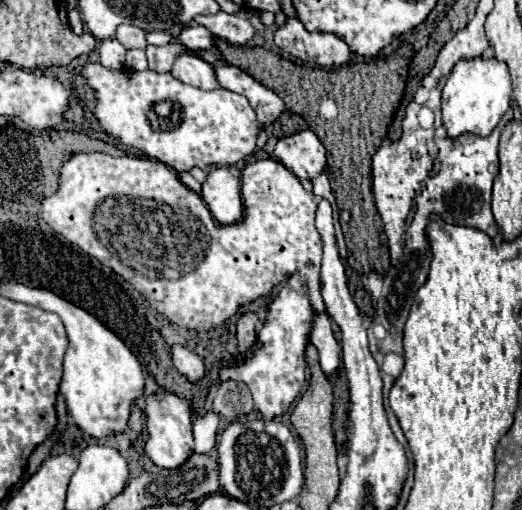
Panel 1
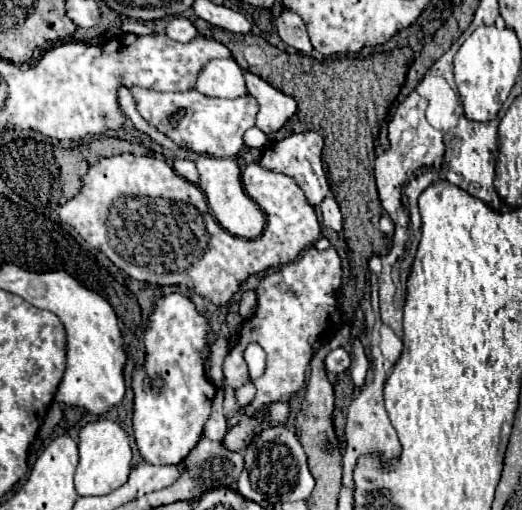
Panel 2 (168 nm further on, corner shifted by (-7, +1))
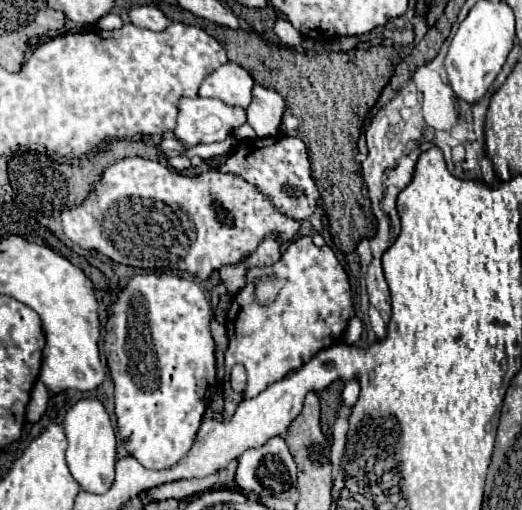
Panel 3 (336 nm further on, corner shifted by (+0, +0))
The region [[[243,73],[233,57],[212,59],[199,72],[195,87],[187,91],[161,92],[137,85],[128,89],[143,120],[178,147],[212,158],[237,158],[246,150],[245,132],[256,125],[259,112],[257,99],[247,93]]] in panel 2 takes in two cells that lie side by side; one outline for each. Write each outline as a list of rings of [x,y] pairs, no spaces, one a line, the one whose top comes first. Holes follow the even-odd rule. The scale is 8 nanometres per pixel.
[[[233,57],[208,60],[196,78],[195,89],[205,96],[239,98],[247,93],[243,73]]]
[[[137,85],[128,87],[139,115],[152,128],[165,134],[180,148],[212,158],[234,158],[246,150],[245,132],[256,125],[259,104],[254,96],[245,93],[239,98],[225,99],[205,96],[191,88],[187,91],[161,92]]]

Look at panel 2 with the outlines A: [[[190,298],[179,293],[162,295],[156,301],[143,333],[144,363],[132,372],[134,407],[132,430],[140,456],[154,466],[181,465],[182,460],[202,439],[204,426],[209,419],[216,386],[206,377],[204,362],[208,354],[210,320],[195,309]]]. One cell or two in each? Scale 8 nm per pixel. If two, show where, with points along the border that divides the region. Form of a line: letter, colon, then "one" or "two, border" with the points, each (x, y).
A: one

